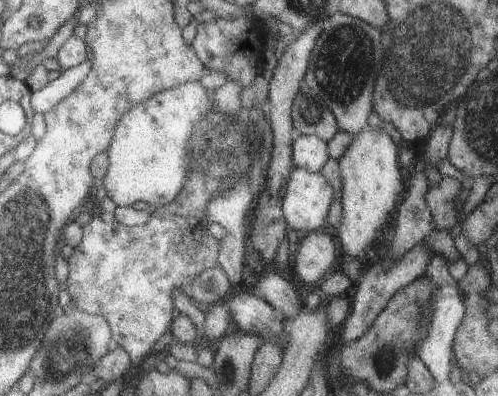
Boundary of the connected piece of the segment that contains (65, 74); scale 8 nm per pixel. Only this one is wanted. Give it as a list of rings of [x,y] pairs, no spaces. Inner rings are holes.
[[[86,59],[80,65],[62,71],[54,81],[50,81],[48,85],[44,85],[40,91],[30,95],[30,107],[34,109],[34,113],[46,113],[48,109],[52,109],[58,101],[62,101],[66,95],[70,95],[88,75],[92,63]]]

